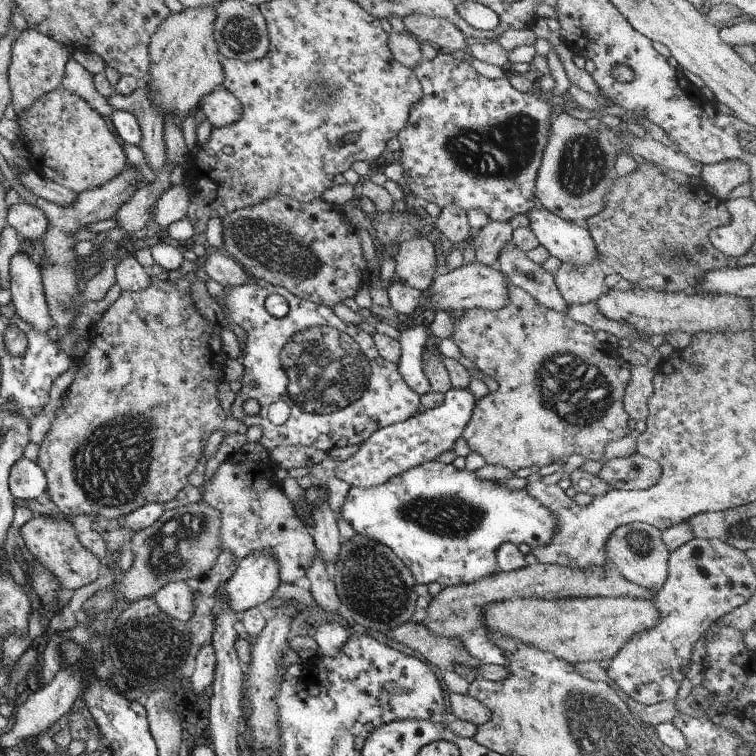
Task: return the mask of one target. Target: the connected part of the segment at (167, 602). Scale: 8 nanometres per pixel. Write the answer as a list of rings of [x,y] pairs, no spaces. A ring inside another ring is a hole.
[[[169,582],[161,586],[152,598],[167,616],[186,623],[195,612],[195,591],[192,582]]]

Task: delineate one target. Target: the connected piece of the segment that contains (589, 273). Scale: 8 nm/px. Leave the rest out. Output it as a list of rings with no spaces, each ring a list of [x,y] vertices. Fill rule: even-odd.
[[[598,261],[591,262],[591,264],[585,264],[585,266],[579,266],[579,264],[567,264],[561,263],[559,269],[552,273],[555,286],[559,291],[559,294],[563,297],[563,300],[567,304],[587,304],[594,303],[605,291],[603,283],[603,270],[599,268]]]

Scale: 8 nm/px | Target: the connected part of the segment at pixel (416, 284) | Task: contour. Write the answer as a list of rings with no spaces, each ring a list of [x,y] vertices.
[[[419,232],[401,242],[397,256],[393,259],[395,276],[399,282],[419,290],[426,290],[435,274],[435,252],[433,245]]]

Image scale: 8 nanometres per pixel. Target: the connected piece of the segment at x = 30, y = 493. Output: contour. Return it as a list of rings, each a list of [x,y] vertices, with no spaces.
[[[21,457],[11,464],[8,476],[8,489],[13,499],[33,500],[46,491],[46,478],[36,462]]]

